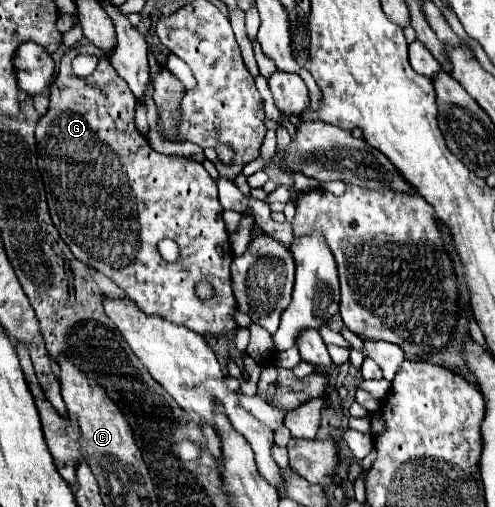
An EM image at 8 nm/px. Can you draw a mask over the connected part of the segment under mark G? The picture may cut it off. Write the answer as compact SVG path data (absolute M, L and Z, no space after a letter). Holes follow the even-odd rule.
M83 44L83 46L73 46L69 48L63 58L61 58L61 64L59 64L59 70L57 70L57 76L51 84L51 90L49 90L49 110L45 116L41 116L41 120L37 122L37 128L35 128L35 140L37 140L37 158L39 158L39 174L43 178L43 186L45 186L45 192L47 192L47 204L49 204L49 212L51 212L51 220L55 222L55 228L59 230L63 242L71 248L71 252L75 254L75 258L79 258L81 262L85 262L87 266L93 266L95 270L99 270L101 274L105 274L107 278L111 278L143 312L147 314L159 314L163 318L167 318L169 322L175 322L175 324L183 324L199 334L221 334L225 330L233 330L237 328L235 320L233 320L233 312L237 310L235 308L235 296L233 296L233 290L231 290L231 276L229 276L229 266L231 266L231 260L233 260L233 252L231 252L231 244L229 244L229 232L225 228L225 222L221 218L221 204L219 204L219 198L217 198L217 184L215 180L207 174L207 170L203 168L203 164L195 162L195 160L189 160L189 158L181 158L181 156L165 156L165 154L159 154L155 152L149 144L147 144L147 138L137 130L135 126L135 96L131 94L127 82L123 82L117 74L115 74L115 68L111 66L111 62L107 58L101 56L99 50L95 50L95 46L91 44ZM79 54L93 54L99 58L99 66L95 68L95 72L91 76L85 76L85 78L79 78L73 74L71 70L71 60ZM163 238L169 238L173 242L179 244L179 260L177 262L167 262L161 258L161 254L157 252L157 242L163 240ZM199 282L209 282L213 286L213 296L215 298L209 298L209 300L201 300L197 294L195 294L195 286Z

